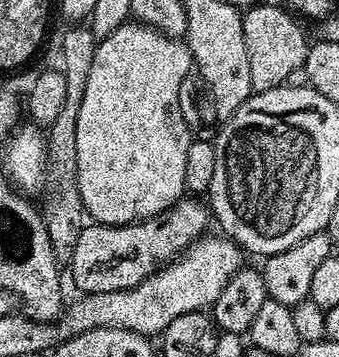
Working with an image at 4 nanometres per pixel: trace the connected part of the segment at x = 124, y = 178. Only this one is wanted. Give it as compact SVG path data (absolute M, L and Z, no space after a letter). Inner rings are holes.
M134 20L127 21L121 28L107 38L98 39L93 68L89 68L89 80L85 80L85 96L81 100L81 113L77 115L77 188L81 192L83 209L91 214L96 223L104 226L124 226L130 222L144 222L147 218L157 216L168 210L174 202L179 201L185 194L185 159L189 153L189 144L193 134L187 127L187 118L183 115L183 106L179 103L179 93L183 90L183 81L187 73L192 73L191 50L186 41L170 38L157 32L151 26L145 26Z

